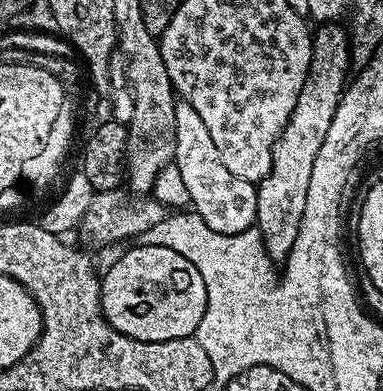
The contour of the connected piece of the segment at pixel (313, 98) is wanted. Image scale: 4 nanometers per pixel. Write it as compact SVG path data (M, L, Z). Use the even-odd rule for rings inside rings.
M336 22L327 23L316 28L313 35L313 52L311 65L307 73L307 81L303 81L303 89L299 93L299 101L295 101L295 109L283 125L283 133L273 146L271 153L271 173L263 177L257 188L257 221L255 226L259 229L265 251L274 261L284 261L289 258L291 249L295 245L295 237L299 237L299 225L303 221L303 209L307 209L307 188L311 186L311 168L319 157L319 149L327 146L327 129L331 129L331 120L335 118L335 109L339 109L341 94L347 86L351 68L351 39Z

